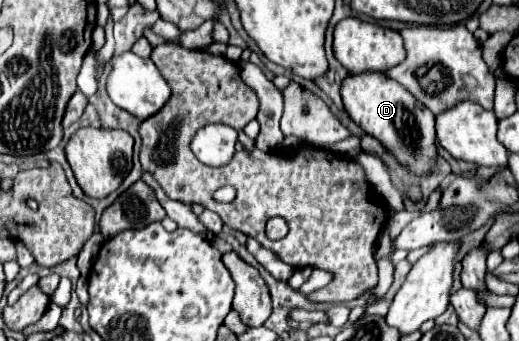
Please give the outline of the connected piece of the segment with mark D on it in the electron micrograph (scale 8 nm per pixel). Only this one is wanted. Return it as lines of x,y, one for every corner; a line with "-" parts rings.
380,72
348,74
342,82
342,104
350,118
370,136
378,138
404,166
416,174
426,174
436,158
436,132
432,128
434,114
420,106
396,80

